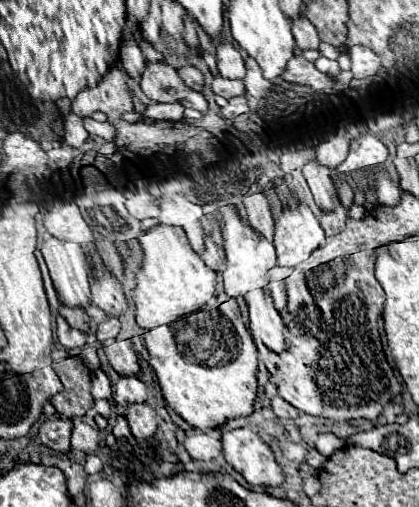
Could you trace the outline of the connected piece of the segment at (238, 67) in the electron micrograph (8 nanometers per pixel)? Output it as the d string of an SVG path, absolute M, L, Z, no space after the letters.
M220 43L216 47L216 61L218 61L218 71L222 77L244 79L246 75L244 57L232 43Z

